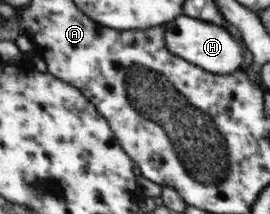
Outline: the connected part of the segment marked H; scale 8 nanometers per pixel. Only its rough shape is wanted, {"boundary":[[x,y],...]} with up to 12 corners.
{"boundary":[[188,16],[166,24],[166,48],[204,70],[242,69],[244,43]]}

